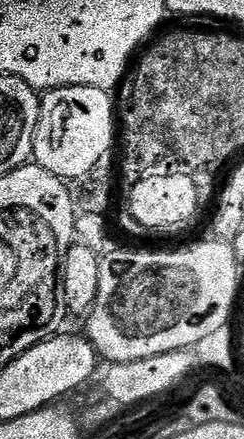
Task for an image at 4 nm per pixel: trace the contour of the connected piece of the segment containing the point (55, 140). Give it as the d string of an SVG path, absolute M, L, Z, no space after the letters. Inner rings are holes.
M56 87L42 96L39 108L39 124L35 134L34 162L49 173L64 181L78 181L97 165L97 161L108 158L107 150L117 139L117 111L111 108L112 96L96 87Z

